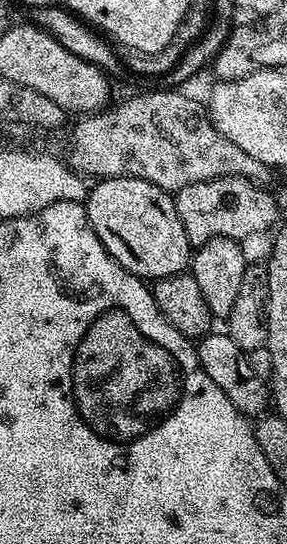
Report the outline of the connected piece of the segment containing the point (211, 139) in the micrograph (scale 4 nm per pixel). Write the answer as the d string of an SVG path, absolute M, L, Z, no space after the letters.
M160 87L154 93L137 93L126 101L80 118L69 133L67 164L75 173L89 179L134 177L166 191L176 191L191 183L220 177L245 177L268 182L270 166L251 159L247 151L235 147L209 118L206 106L173 87Z

